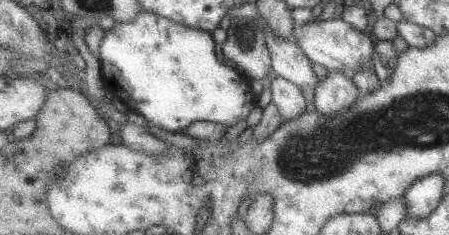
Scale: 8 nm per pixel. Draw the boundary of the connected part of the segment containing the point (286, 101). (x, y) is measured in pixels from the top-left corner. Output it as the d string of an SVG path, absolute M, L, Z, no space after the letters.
M275 75L271 81L271 101L277 104L283 116L283 120L299 118L307 112L307 100L301 92L301 88L293 81Z

